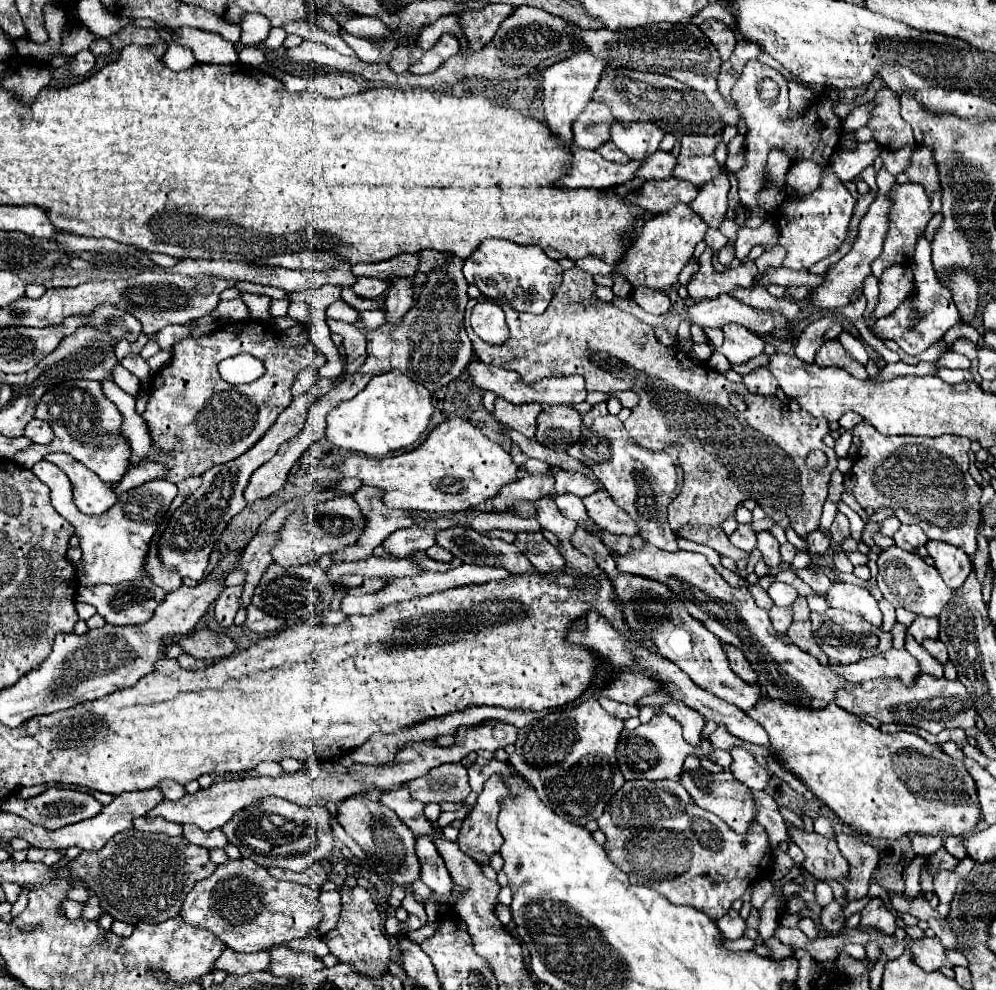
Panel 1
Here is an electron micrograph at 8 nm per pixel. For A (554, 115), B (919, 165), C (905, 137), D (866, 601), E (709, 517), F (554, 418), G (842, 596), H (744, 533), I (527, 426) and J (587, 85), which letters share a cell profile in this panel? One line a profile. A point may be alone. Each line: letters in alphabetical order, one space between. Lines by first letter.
A J
B
C
D G
E
F
H
I

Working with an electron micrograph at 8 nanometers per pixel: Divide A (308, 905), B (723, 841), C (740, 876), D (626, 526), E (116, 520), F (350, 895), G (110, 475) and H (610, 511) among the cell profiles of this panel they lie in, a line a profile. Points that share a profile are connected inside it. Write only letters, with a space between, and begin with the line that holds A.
A
B C
D H
E
F
G

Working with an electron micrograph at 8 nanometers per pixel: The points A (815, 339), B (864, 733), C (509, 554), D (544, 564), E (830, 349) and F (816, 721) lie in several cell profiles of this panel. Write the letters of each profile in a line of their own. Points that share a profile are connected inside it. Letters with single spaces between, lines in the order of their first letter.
A
B F
C
D
E

